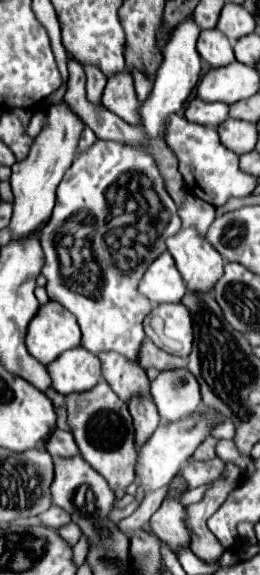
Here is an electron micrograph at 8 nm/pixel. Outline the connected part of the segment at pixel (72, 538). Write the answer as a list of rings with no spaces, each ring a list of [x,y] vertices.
[[[73,522],[59,529],[59,535],[70,545],[74,546],[80,539],[82,532]]]

